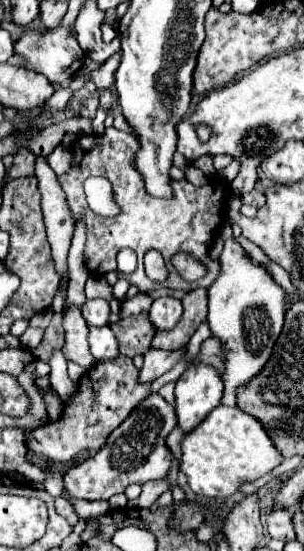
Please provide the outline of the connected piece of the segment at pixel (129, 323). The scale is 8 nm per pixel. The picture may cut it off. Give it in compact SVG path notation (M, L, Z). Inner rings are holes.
M147 312L137 316L121 318L117 324L111 324L115 338L119 342L119 352L123 356L135 358L137 354L145 354L151 348L151 338L155 336L155 326L151 326Z

